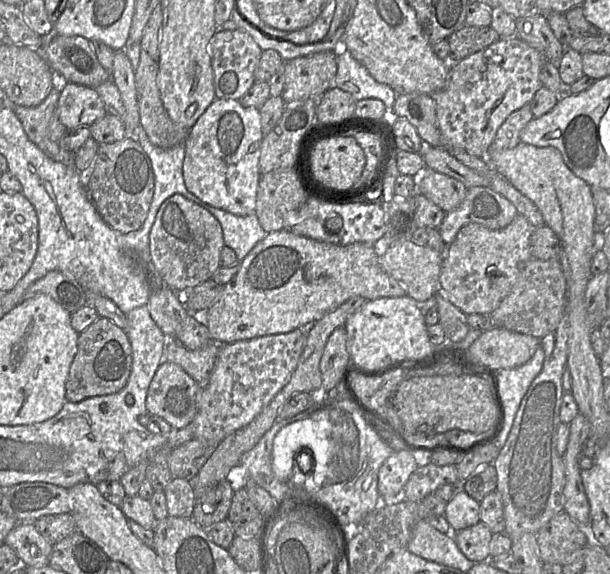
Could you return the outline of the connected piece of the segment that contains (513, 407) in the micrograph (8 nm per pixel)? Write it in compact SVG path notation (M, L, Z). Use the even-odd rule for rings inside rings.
M540 346L524 365L498 371L499 394L505 412L501 434L509 434L522 398L532 381L541 372L544 358L544 350Z

